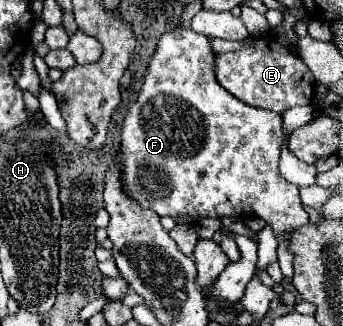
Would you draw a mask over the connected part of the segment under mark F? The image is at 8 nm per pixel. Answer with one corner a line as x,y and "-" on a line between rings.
175,28
175,30
171,30
171,32
161,36
161,40
157,44
157,52
149,62
149,72
145,76
143,88
139,92
139,98
137,98
135,104
131,104
131,108
127,112
127,118
125,118
125,124
123,124
123,132
121,132
121,164
123,164
125,174
127,174
129,196
133,196
137,202
141,202
141,206
155,210
159,216
171,216
177,224
183,224
185,218
193,222
193,220
199,220
199,218
205,218
205,216
219,218
219,216
243,216
243,214
249,214
249,216
263,218
265,222
269,222
273,226
273,232
275,232
275,236
279,240
277,254
279,254
281,272
283,272
285,278
293,278
293,264
291,264
293,260
291,260
291,254
285,248
283,234
303,226
303,222
309,220
309,216
303,210
303,204
299,200
299,188
295,184
287,182
285,178
281,178
281,174
279,174
277,162
279,162
279,156
281,156
283,142
287,138
287,134
283,130
283,116
277,114
277,112
269,112
265,108
253,108
253,106
237,100
223,86
219,86
217,80
213,78
213,58
215,58
215,54
209,48
209,38
203,36
203,34
193,32
191,28

